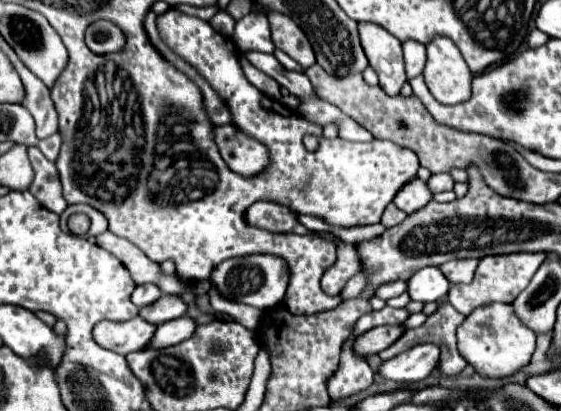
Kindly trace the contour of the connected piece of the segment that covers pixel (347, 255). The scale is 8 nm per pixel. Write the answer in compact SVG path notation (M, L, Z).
M319 234L319 236L327 236L339 244L337 246L337 262L323 274L323 280L321 280L323 290L327 294L335 296L345 288L347 280L361 270L361 262L359 262L359 256L357 256L353 244L345 244L339 238L335 238L333 234Z

